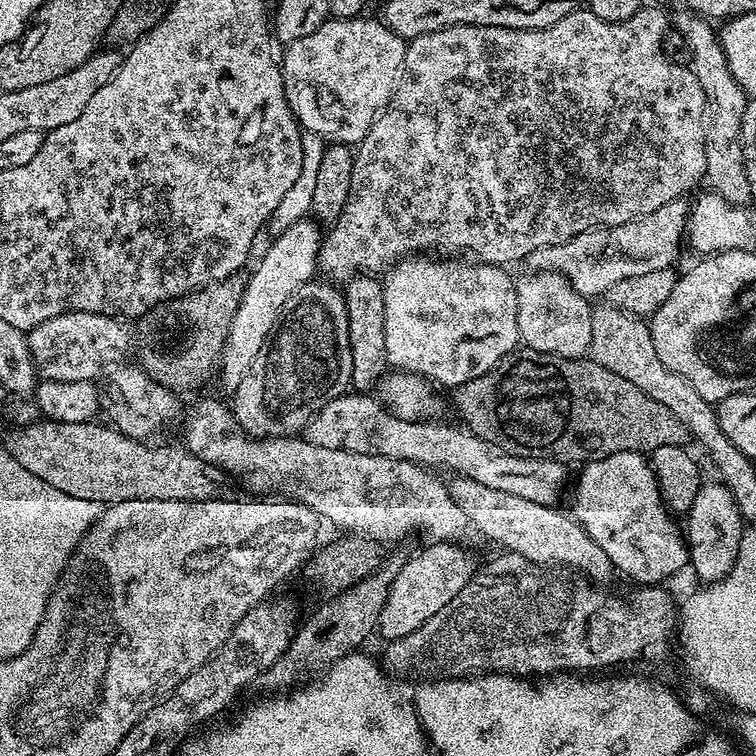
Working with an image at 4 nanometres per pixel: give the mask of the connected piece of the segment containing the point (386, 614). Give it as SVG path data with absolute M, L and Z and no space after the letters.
M432 542L429 548L421 550L417 556L408 556L404 561L402 570L394 578L394 582L388 591L386 606L382 606L382 614L378 621L379 635L385 636L385 641L401 640L406 634L418 630L446 602L450 602L471 582L474 575L472 560L460 549L461 545L456 542Z

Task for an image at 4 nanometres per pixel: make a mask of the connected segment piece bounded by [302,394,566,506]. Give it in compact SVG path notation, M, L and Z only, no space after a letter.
M345 394L326 402L326 406L322 406L322 410L318 410L304 427L302 436L314 446L326 446L326 450L350 450L354 454L409 460L429 470L449 468L449 473L482 482L482 486L490 486L490 490L506 490L506 494L549 506L557 503L556 499L564 488L565 465L556 460L510 454L498 445L478 438L459 423L443 424L442 421L440 418L398 418L371 395Z

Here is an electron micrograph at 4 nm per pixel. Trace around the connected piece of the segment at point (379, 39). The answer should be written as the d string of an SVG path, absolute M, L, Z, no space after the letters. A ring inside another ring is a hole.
M329 18L314 34L309 34L306 38L298 38L298 42L287 45L285 56L282 56L282 71L284 73L284 93L288 99L288 105L292 107L297 120L300 121L300 127L304 132L317 132L319 136L324 137L325 141L332 144L347 144L349 146L359 145L364 136L372 128L373 122L381 112L387 108L392 101L392 95L396 92L396 87L400 85L400 76L404 72L404 49L406 42L394 30L390 30L384 25L383 19L368 20L369 18L357 18L355 20L337 20ZM332 96L340 104L332 104Z

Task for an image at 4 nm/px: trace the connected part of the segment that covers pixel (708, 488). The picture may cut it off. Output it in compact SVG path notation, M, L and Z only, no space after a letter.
M723 482L716 484L701 483L698 494L686 513L686 539L691 571L696 571L700 582L723 580L738 558L738 546L742 542L742 534L746 521L736 505L736 498L731 489Z

